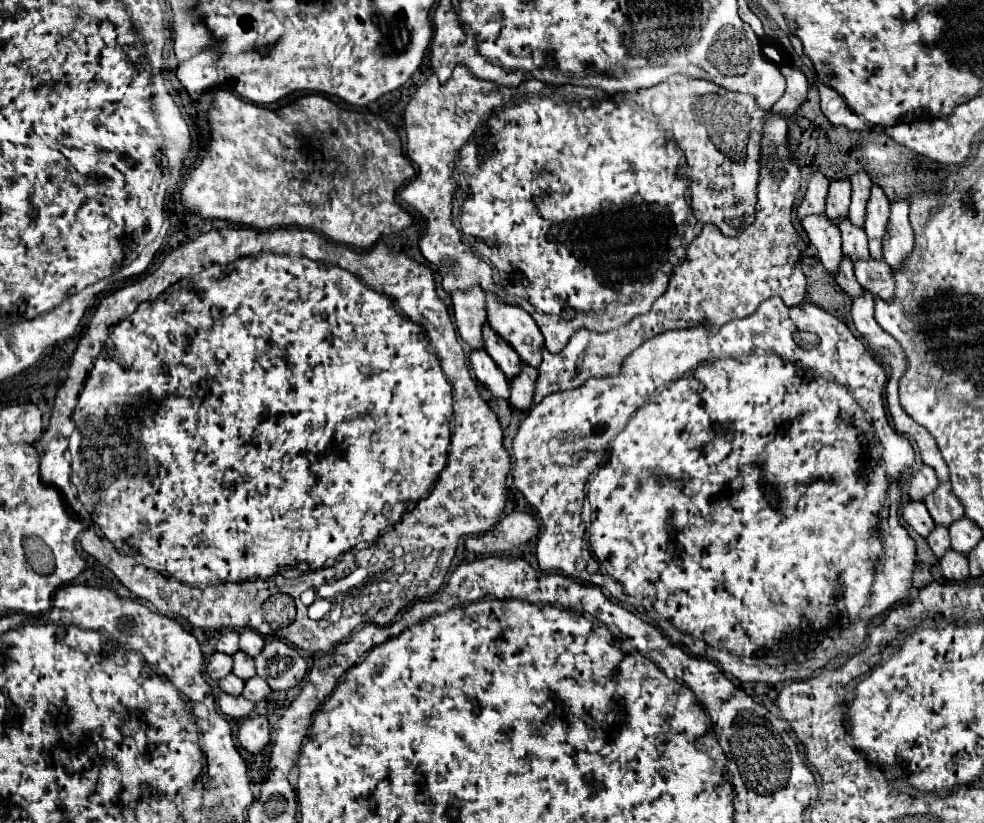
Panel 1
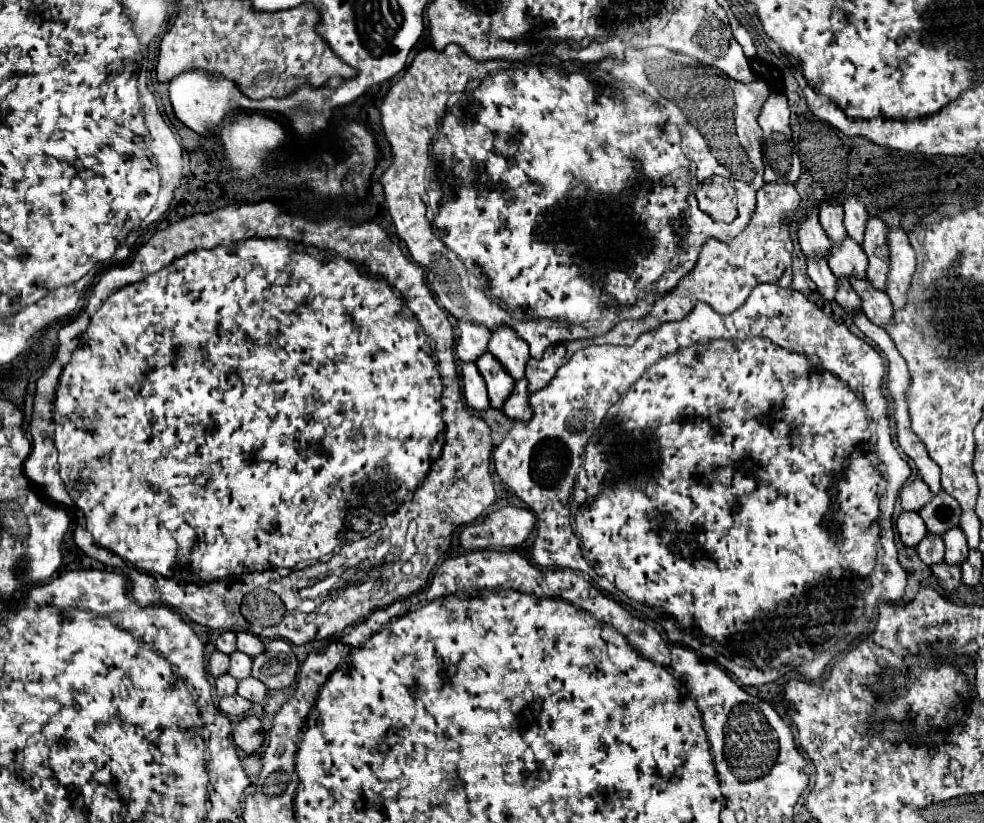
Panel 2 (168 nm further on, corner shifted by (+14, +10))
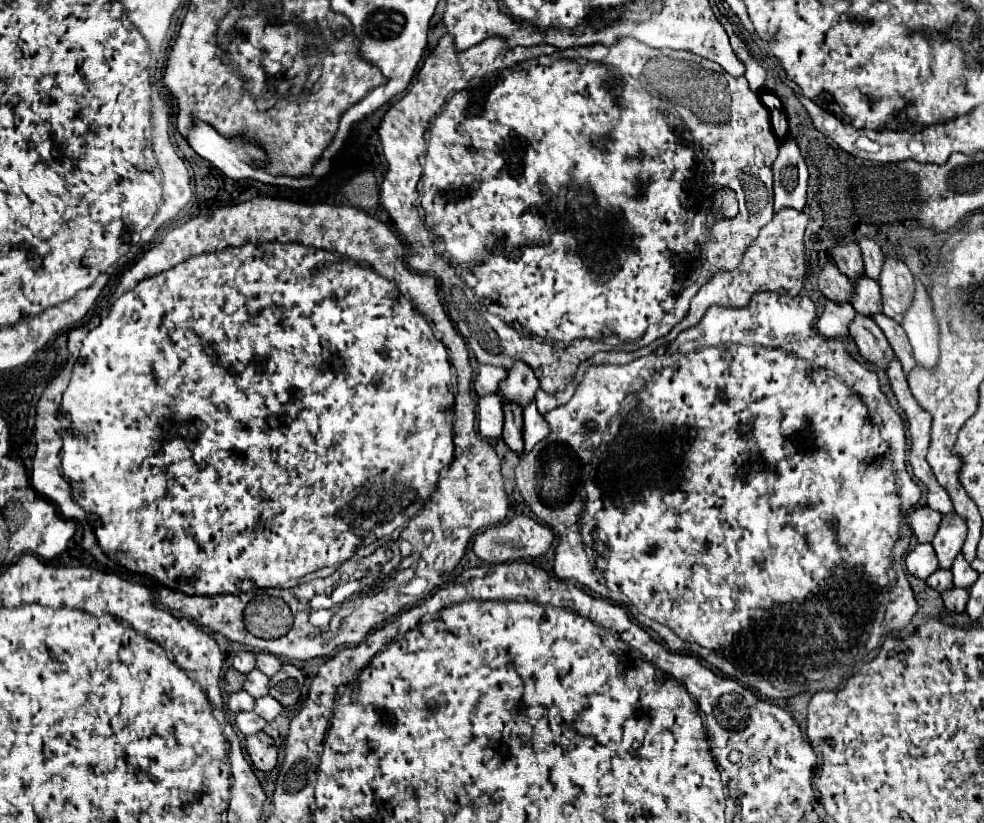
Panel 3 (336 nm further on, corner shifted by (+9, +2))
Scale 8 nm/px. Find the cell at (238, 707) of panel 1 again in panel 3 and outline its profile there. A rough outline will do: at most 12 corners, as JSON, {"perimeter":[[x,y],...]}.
{"perimeter":[[238,711],[234,715],[236,727],[242,735],[258,733],[266,721],[254,711]]}

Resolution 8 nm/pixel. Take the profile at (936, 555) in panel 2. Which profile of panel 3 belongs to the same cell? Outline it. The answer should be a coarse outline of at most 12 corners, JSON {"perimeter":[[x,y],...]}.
{"perimeter":[[938,569],[926,583],[940,593],[952,585],[952,571]]}

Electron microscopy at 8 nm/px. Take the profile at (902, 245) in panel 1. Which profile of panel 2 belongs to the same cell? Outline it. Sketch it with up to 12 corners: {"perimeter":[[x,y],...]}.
{"perimeter":[[889,229],[887,295],[895,309],[907,303],[915,251],[903,229]]}

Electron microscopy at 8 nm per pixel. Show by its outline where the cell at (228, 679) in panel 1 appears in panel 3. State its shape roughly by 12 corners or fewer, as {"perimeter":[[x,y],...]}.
{"perimeter":[[246,691],[228,695],[230,711],[252,711],[254,697]]}

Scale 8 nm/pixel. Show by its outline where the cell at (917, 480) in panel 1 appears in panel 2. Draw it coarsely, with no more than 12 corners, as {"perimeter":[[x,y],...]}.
{"perimeter":[[917,475],[903,487],[903,511],[921,511],[933,493]]}

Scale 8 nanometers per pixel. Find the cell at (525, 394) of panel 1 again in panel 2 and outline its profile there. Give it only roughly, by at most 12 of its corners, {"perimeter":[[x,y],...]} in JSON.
{"perimeter":[[527,379],[515,383],[503,413],[511,421],[529,421]]}

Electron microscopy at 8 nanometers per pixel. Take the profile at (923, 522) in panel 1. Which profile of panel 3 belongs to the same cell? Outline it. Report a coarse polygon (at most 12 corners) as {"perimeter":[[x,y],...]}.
{"perimeter":[[916,543],[906,555],[908,573],[926,579],[938,569],[930,543]]}

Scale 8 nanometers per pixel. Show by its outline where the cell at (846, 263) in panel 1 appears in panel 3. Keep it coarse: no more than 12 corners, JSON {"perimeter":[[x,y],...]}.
{"perimeter":[[860,313],[850,335],[868,363],[886,369],[890,345],[882,329]]}

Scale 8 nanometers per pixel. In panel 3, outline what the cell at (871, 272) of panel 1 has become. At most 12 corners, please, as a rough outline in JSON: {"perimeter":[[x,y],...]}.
{"perimeter":[[884,313],[872,315],[884,331],[906,375],[916,365],[910,341],[896,321]]}

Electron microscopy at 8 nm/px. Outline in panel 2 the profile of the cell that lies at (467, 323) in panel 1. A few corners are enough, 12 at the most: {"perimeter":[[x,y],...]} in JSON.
{"perimeter":[[459,321],[457,357],[475,363],[487,351],[489,331]]}

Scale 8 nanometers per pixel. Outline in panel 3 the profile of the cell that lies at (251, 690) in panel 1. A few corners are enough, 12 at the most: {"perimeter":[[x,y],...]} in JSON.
{"perimeter":[[264,695],[256,699],[254,711],[272,721],[280,711],[282,705]]}

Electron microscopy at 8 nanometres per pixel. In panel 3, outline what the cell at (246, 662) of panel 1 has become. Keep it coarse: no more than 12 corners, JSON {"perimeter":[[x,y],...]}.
{"perimeter":[[252,669],[244,691],[254,699],[268,695],[268,677]]}

